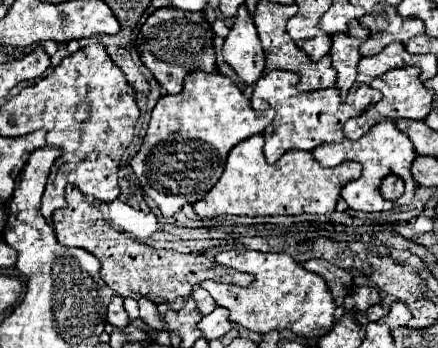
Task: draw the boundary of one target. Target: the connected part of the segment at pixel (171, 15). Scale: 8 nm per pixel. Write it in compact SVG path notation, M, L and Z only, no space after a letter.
M172 7L156 9L138 33L138 53L142 63L154 73L158 83L170 93L178 95L184 85L184 77L192 71L214 71L216 69L216 51L214 51L214 33L204 13L192 13Z

